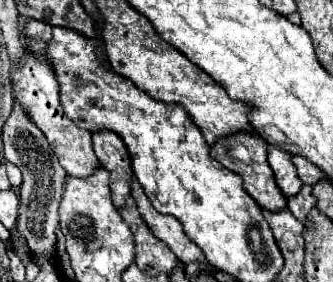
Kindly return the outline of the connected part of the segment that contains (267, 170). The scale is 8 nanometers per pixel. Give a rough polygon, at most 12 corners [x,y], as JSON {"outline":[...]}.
{"outline":[[232,134],[210,154],[244,178],[248,194],[270,212],[286,196],[256,134]]}

